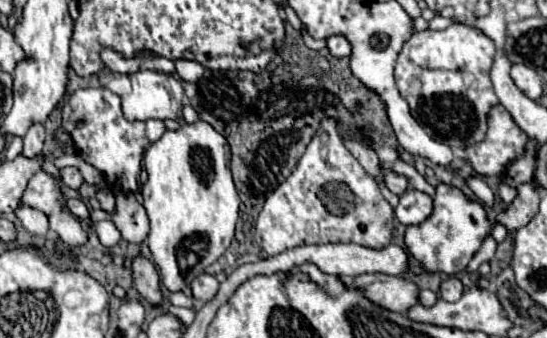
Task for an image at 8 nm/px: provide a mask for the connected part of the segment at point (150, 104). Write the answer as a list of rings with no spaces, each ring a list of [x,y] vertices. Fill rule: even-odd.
[[[141,70],[135,74],[129,74],[129,80],[133,84],[133,90],[129,94],[121,96],[123,102],[123,114],[129,122],[133,120],[177,120],[183,116],[183,86],[181,82],[165,72],[159,70]]]

